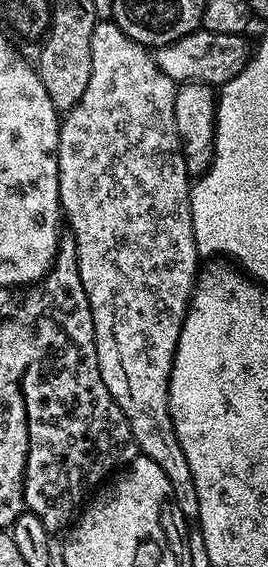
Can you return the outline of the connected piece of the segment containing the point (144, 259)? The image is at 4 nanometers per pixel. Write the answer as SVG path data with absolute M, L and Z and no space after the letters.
M111 20L97 21L94 36L90 36L90 52L92 53L92 67L90 68L90 84L86 84L86 92L82 92L82 100L72 110L63 115L60 123L60 143L58 152L58 172L60 173L60 209L66 215L66 222L72 225L70 237L76 242L78 256L78 272L82 276L82 288L86 288L86 296L90 300L90 312L94 320L96 333L96 355L98 368L102 372L102 380L110 392L118 408L126 416L130 424L130 432L136 441L137 451L143 457L154 460L162 472L166 472L166 480L170 480L172 493L183 512L185 519L199 519L198 500L194 488L194 476L190 473L190 464L186 464L186 452L182 452L182 444L178 444L178 436L174 432L174 424L170 416L168 403L168 385L170 372L174 364L174 352L178 348L178 336L182 332L184 317L188 311L188 302L192 298L192 291L196 288L198 277L198 255L194 228L192 227L192 209L190 208L190 175L188 165L184 159L184 151L180 145L180 133L176 130L174 120L174 100L178 83L170 80L162 68L158 68L155 57L139 42L122 32Z

